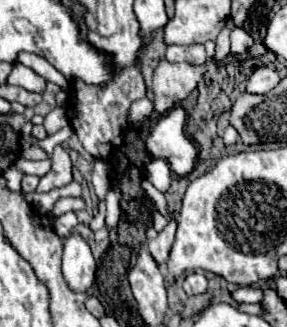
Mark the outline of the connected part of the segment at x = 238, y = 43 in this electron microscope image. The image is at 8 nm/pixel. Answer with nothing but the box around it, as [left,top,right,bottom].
[231,29,255,55]

